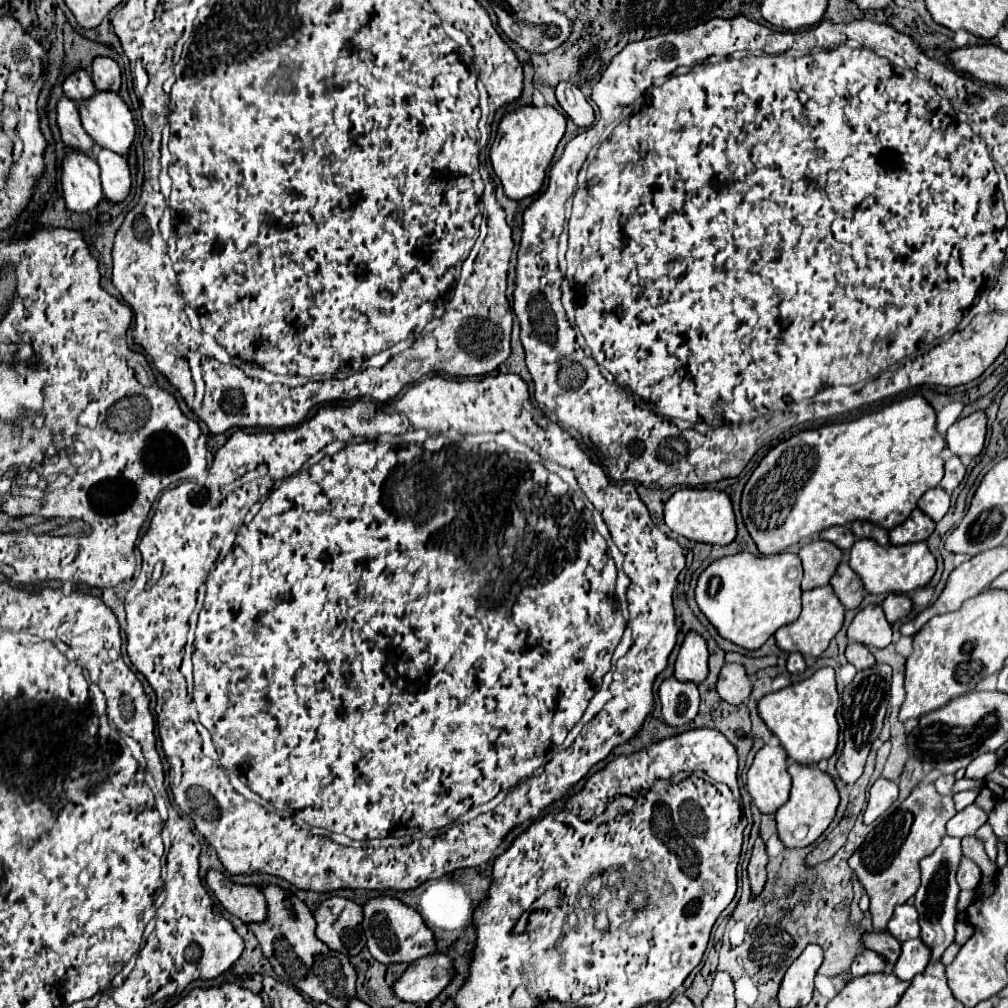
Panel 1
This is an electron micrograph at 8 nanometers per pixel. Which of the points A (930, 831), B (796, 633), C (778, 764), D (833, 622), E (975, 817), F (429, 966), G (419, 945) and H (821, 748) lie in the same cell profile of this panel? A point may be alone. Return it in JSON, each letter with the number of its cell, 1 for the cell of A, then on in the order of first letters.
{"A":1,"B":2,"C":3,"D":2,"E":4,"F":5,"G":6,"H":7}

